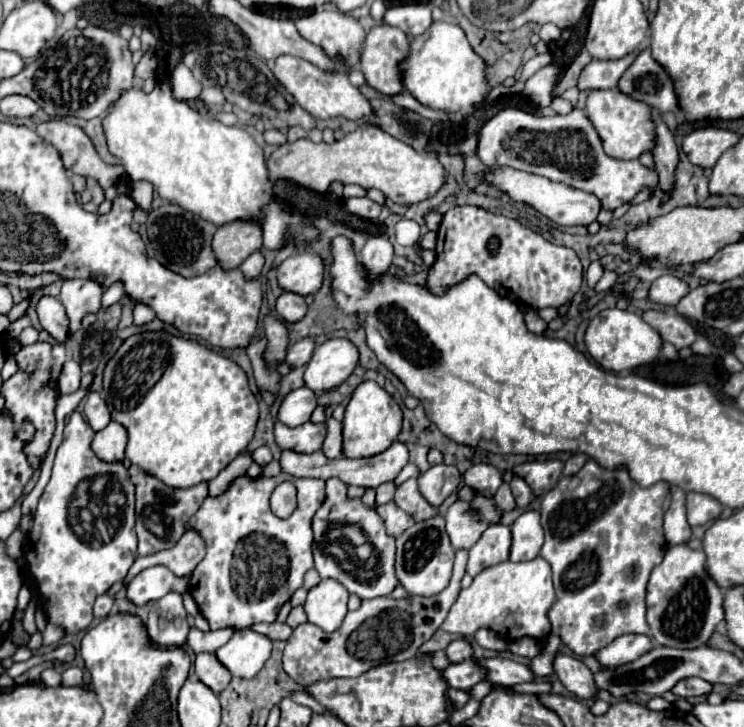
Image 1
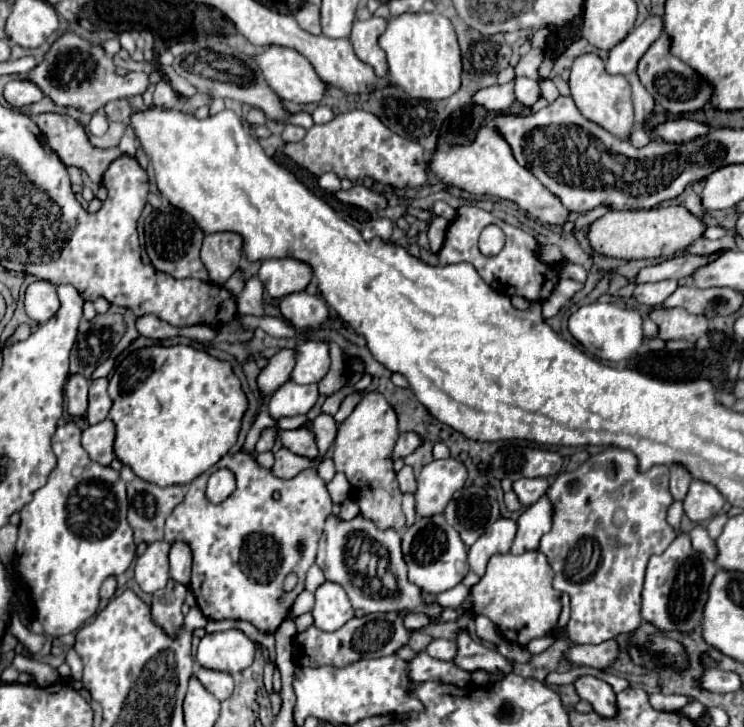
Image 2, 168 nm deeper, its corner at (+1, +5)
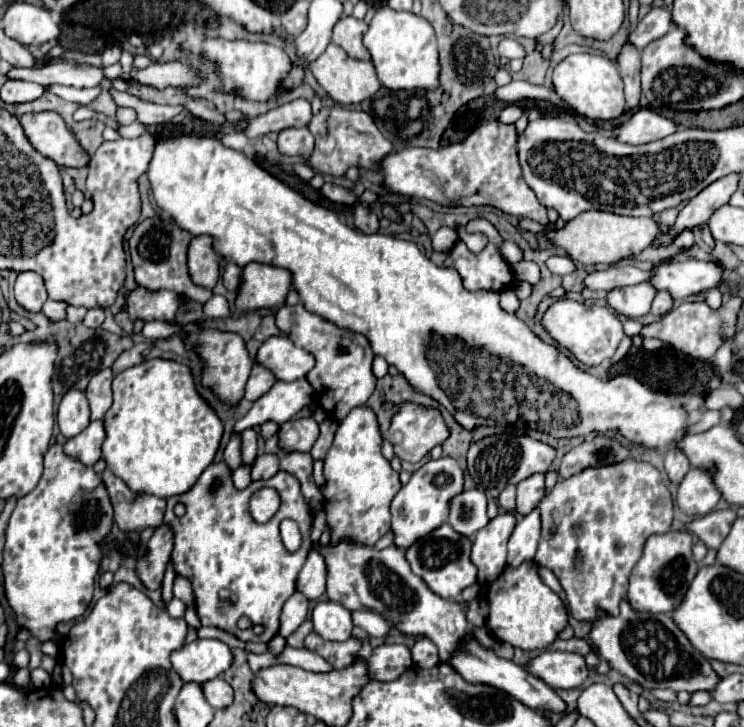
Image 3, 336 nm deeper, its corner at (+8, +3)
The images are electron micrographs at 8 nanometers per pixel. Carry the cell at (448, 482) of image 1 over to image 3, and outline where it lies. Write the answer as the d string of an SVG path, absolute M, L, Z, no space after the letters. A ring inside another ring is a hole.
M442 457L436 461L424 463L410 477L408 485L404 485L396 493L396 497L392 501L390 513L392 513L392 533L396 535L394 543L402 549L408 549L418 537L424 537L430 531L434 531L436 527L440 527L448 517L450 499L462 491L462 485L464 485L464 475L454 459Z

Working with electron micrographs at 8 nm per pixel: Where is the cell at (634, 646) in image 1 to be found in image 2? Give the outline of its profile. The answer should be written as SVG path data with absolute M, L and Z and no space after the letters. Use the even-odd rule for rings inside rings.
M611 639L601 645L573 645L565 651L563 657L573 667L605 669L617 657L617 643Z

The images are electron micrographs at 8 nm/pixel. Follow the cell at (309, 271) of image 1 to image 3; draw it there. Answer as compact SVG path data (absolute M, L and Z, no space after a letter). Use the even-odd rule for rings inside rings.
M248 263L242 273L242 285L236 297L236 313L240 317L248 309L282 307L292 287L292 273L264 263Z

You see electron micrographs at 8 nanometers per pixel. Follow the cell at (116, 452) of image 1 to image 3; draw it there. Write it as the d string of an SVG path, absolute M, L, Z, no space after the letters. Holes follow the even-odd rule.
M92 421L80 435L66 441L66 455L82 461L84 465L94 465L100 459L100 447L104 441L102 421Z

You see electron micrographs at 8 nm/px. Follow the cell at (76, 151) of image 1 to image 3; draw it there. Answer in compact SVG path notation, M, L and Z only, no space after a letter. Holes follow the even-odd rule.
M54 111L26 113L20 117L32 147L60 167L86 167L90 155L80 147L64 119Z

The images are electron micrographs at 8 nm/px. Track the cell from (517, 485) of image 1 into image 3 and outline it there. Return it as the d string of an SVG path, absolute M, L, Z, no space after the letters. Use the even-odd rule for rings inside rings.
M536 473L516 485L516 511L528 515L544 497L544 473Z

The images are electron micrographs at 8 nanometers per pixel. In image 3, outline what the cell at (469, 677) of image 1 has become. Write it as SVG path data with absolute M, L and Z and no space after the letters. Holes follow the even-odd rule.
M380 645L368 659L370 677L376 681L394 681L412 667L412 653L406 645Z

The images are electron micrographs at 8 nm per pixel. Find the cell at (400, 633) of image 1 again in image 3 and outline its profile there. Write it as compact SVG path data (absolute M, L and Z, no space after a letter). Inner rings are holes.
M312 631L306 637L304 645L306 645L306 649L324 657L334 669L342 669L356 659L364 641L366 639L358 639L358 637L350 637L348 641L324 641L324 639L320 639L320 635L316 635Z

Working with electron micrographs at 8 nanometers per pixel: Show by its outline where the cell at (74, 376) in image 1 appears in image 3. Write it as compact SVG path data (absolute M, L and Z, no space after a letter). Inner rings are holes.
M70 389L58 405L58 427L64 437L76 437L90 423L88 401L82 391Z

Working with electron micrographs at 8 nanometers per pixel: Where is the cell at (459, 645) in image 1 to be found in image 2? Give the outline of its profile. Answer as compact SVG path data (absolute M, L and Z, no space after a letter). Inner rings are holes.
M433 639L427 649L425 649L433 659L441 659L441 661L451 661L455 657L455 643L447 641L447 639Z

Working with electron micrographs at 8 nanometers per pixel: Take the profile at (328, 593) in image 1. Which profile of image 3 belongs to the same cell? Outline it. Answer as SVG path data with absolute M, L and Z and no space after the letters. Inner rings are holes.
M320 601L312 611L314 631L326 641L344 641L352 635L352 613L336 601Z

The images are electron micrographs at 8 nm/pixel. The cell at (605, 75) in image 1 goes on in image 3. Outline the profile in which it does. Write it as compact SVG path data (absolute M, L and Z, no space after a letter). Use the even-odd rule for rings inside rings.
M654 7L644 19L638 21L638 25L634 27L634 31L628 35L628 43L634 45L638 51L642 51L650 41L660 39L662 35L666 35L672 29L672 17L668 9L660 9Z

